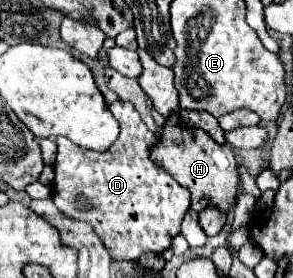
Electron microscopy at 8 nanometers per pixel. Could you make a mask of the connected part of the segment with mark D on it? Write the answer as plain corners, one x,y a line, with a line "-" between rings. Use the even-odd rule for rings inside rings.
116,100
110,104
110,112
120,122
120,134
116,142
104,152
94,152
82,146
74,146
74,142
64,136
56,138
58,152
54,162
56,178
54,178
52,200
66,216
90,222
112,258
130,258
132,262
136,262
142,252
160,254
170,248
172,238
180,234
180,222
190,208
190,192
182,188
174,178
170,178
170,174
156,168
156,164
150,160
150,146
156,142
156,134
152,134
146,128
136,108
130,102
-
82,198
90,204
90,208
80,208

